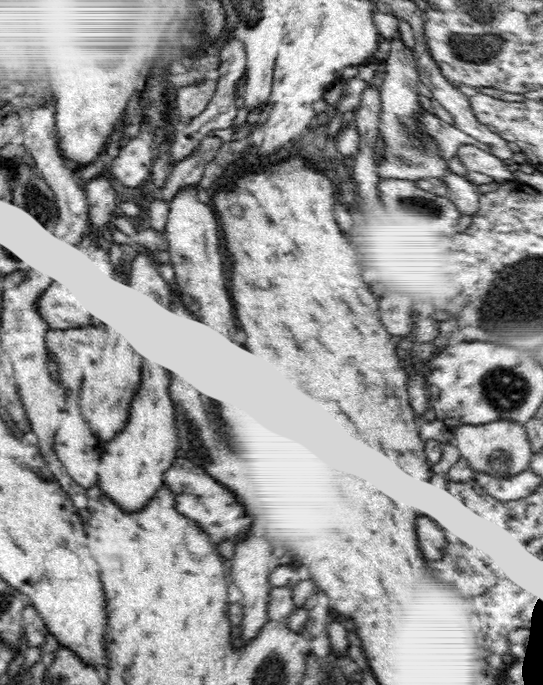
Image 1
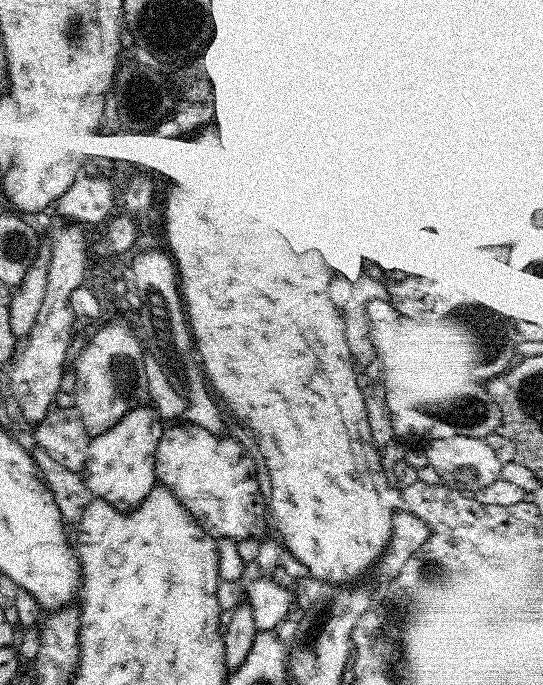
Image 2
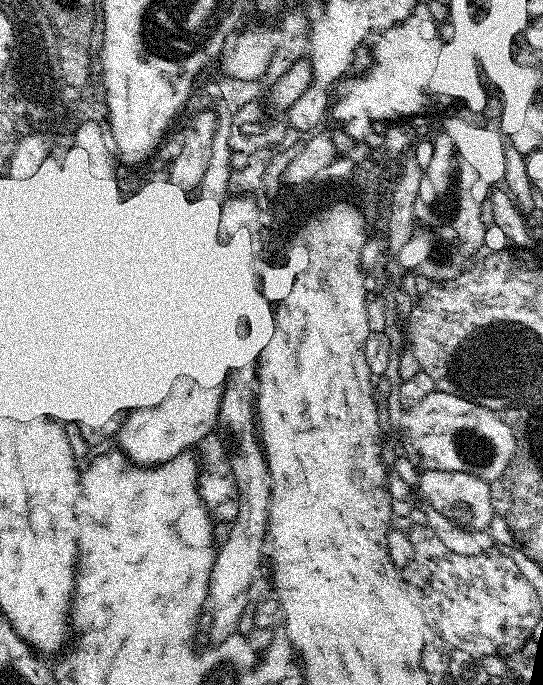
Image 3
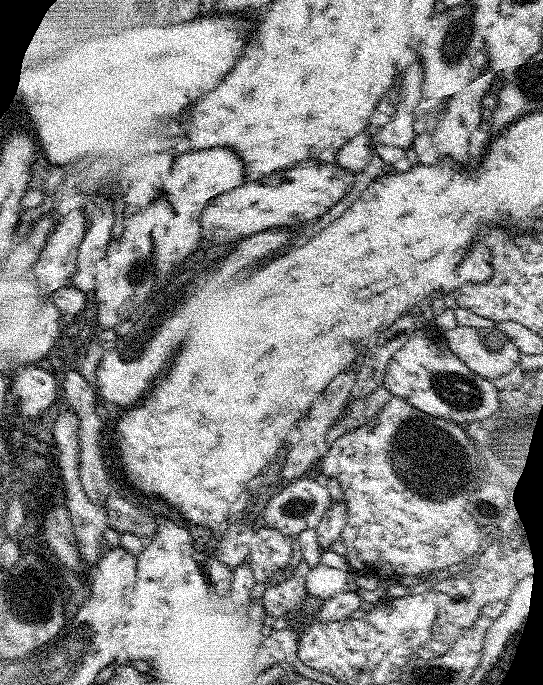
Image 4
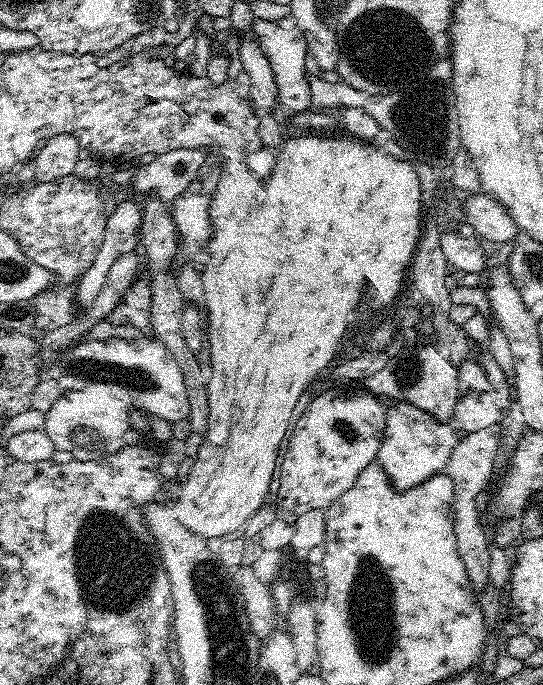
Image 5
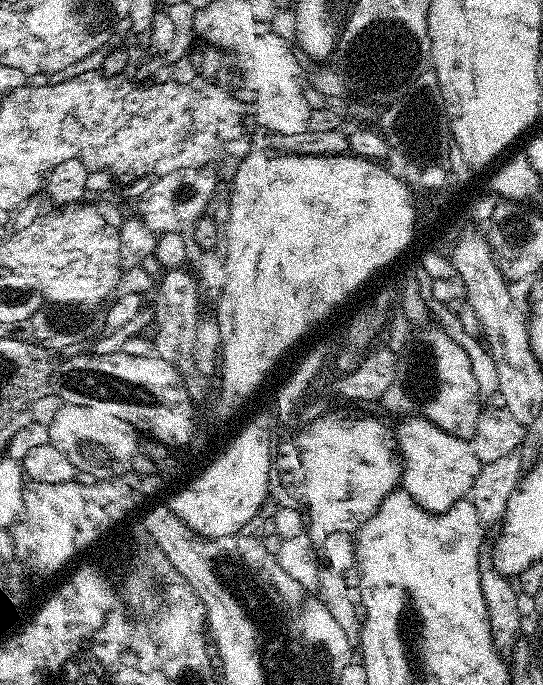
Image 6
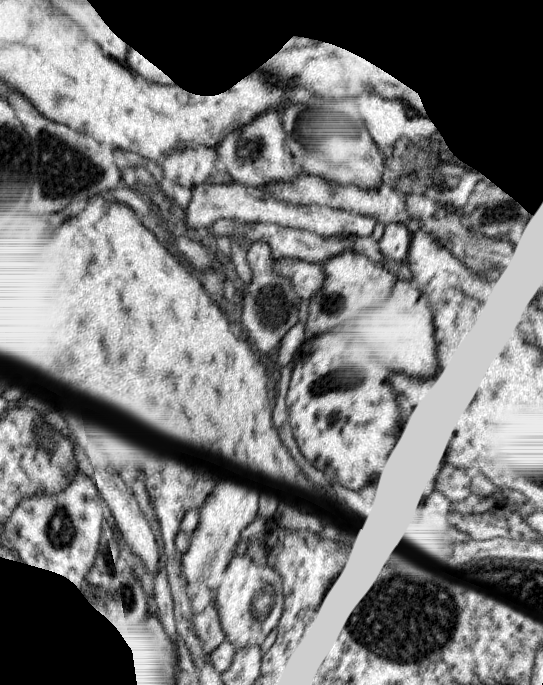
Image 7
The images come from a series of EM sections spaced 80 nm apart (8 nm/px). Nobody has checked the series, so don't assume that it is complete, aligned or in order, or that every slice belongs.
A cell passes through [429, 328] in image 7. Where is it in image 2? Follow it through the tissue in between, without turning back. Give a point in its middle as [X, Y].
[121, 468]

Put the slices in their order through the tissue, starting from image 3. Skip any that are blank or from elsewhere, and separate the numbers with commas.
3, 1, 4, 2, 6, 5, 7

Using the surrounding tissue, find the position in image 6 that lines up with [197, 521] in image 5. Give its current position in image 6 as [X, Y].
[202, 502]

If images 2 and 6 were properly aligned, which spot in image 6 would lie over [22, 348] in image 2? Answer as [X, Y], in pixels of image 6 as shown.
[525, 347]

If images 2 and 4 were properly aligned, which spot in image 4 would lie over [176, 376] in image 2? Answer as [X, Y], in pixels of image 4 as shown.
[175, 291]

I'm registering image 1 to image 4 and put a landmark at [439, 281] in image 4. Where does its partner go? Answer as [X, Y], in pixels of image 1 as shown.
[413, 469]

